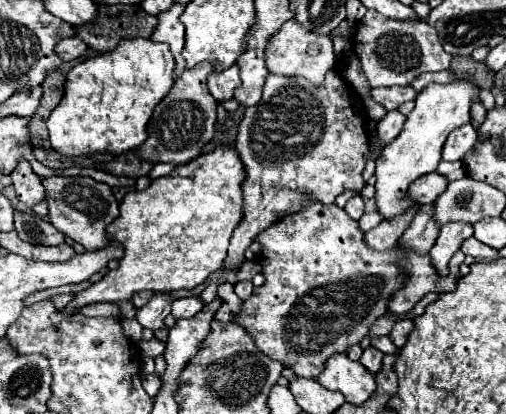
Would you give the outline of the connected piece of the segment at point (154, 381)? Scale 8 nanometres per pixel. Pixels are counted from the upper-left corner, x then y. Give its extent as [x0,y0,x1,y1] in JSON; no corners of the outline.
[142,374,161,398]

